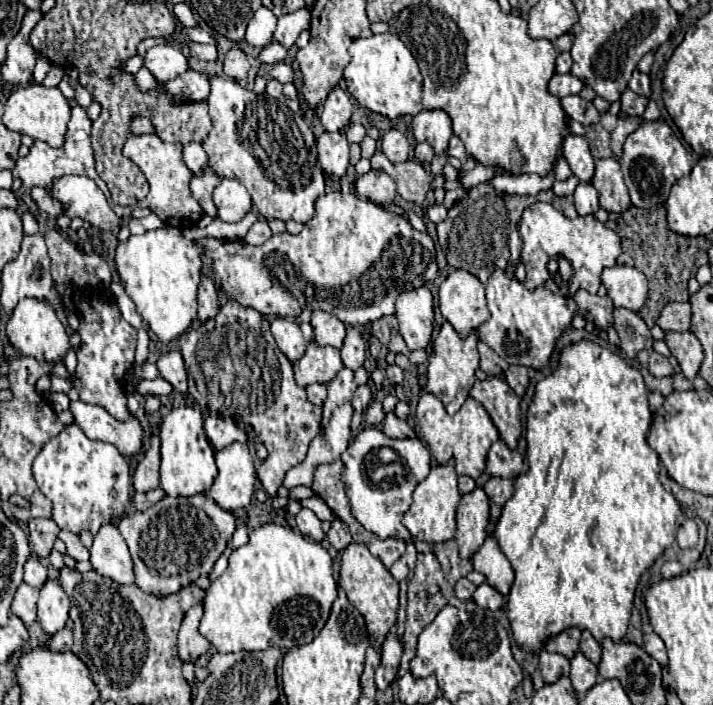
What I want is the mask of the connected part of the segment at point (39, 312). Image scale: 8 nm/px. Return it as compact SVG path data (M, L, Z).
M33 298L21 300L9 318L7 336L15 346L15 350L19 350L23 356L33 356L39 362L59 362L71 348L65 326L45 300L33 300Z

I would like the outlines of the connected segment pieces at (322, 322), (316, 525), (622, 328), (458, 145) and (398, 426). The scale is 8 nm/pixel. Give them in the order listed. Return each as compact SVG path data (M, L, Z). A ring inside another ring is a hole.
M315 310L311 316L311 326L315 332L315 342L319 346L333 346L333 348L341 348L343 340L345 340L345 324L329 314L329 312L321 312Z
M301 508L301 512L295 518L297 518L297 528L301 530L303 536L307 536L315 542L323 542L325 532L321 528L321 520L309 508Z
M617 308L613 316L615 316L617 334L621 338L621 352L627 358L635 358L639 350L653 346L651 330L637 312L627 308Z
M453 136L453 138L449 140L447 154L449 154L449 156L455 156L455 158L459 158L459 160L463 160L463 158L467 156L467 154L465 154L465 146L463 146L463 142L461 142L457 136Z
M389 412L381 424L381 430L389 436L389 438L413 438L415 432L409 428L409 424L405 420L399 420L395 416L395 412Z

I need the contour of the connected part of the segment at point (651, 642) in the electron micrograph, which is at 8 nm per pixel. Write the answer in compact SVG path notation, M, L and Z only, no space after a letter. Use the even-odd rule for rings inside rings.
M647 632L645 634L645 644L643 644L645 652L649 656L653 656L661 666L667 666L667 650L665 650L665 644L663 640L655 634L655 632Z

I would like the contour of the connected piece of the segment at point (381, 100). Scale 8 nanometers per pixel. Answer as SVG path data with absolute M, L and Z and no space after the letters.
M391 32L373 34L369 38L353 40L349 46L351 62L345 68L345 82L349 94L357 98L357 102L377 114L387 118L399 116L415 116L423 110L421 94L423 94L423 80L419 66L411 54L411 50Z

